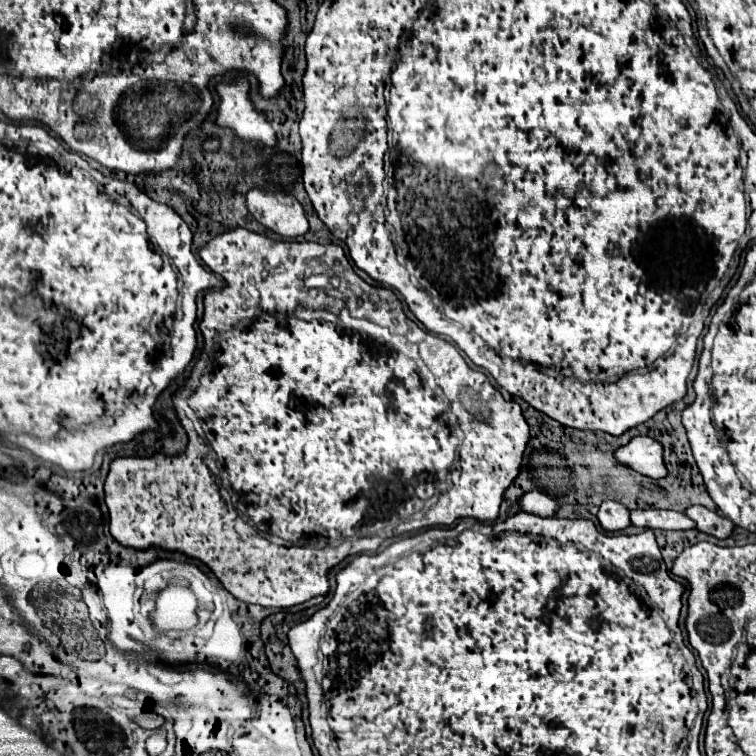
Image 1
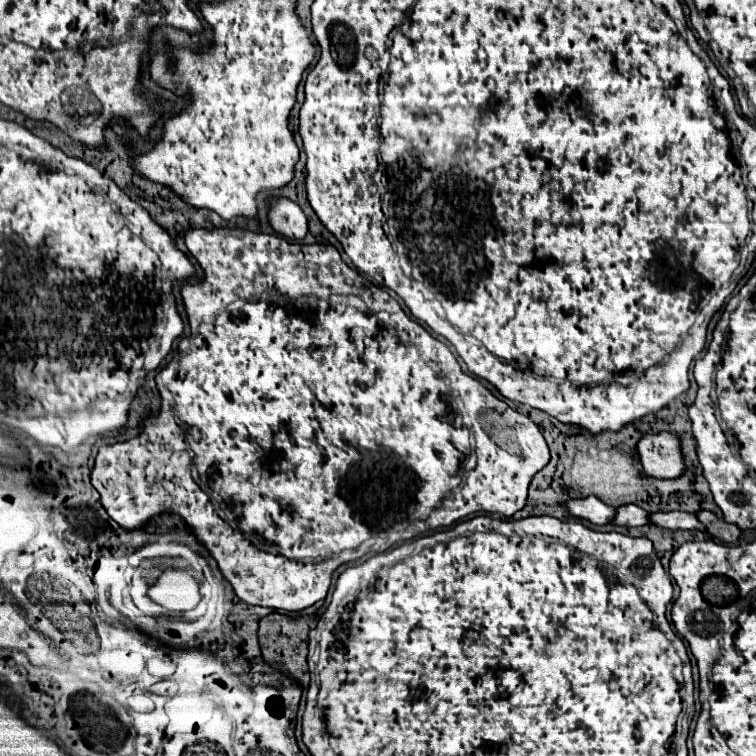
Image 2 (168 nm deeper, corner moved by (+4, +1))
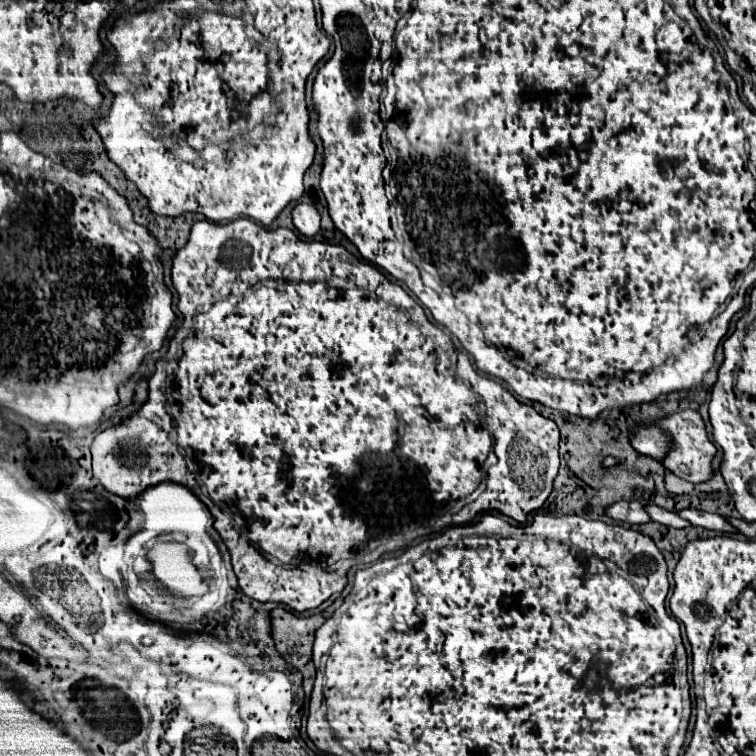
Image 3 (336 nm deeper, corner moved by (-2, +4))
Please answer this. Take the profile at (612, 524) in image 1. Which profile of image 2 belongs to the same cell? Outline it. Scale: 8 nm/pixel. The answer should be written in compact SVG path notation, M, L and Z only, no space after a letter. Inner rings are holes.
M622 505L616 509L616 521L614 525L626 525L626 527L640 527L650 523L650 511L638 507L638 505Z

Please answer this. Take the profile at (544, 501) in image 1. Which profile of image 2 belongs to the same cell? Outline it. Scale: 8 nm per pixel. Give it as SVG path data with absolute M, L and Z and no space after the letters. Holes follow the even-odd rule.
M586 497L586 499L572 499L564 505L574 517L588 519L594 525L608 525L612 523L616 509L600 501L598 497Z

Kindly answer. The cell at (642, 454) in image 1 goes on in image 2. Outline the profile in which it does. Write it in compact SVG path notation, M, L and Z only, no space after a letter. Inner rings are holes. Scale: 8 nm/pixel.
M662 431L654 435L644 435L638 443L638 453L644 473L648 473L650 477L676 479L686 471L678 433Z

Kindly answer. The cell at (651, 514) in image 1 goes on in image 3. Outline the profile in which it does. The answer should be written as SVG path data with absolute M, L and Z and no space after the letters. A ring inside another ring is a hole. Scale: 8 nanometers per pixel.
M680 510L678 516L684 518L686 522L690 522L692 526L700 526L700 528L708 528L708 530L716 530L716 532L724 532L724 534L736 532L736 528L732 528L718 514L710 514L710 512L702 512L702 510Z

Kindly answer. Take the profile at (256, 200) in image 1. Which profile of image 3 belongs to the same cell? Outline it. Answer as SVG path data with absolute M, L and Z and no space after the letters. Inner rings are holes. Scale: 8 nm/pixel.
M298 204L292 210L292 222L304 236L314 236L320 230L320 214L312 204Z

